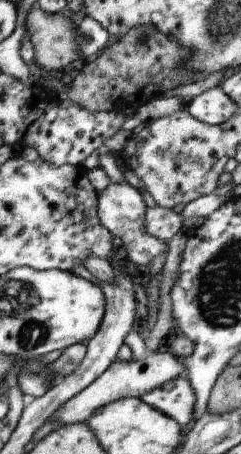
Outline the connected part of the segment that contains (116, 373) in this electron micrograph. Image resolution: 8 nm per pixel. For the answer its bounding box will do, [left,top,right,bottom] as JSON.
[50,350,188,427]

